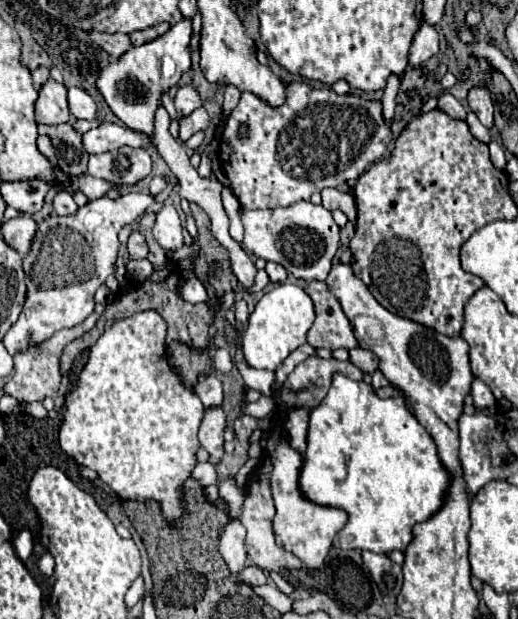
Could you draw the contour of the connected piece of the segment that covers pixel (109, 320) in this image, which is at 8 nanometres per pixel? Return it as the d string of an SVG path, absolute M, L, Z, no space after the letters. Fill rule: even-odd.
M149 212L145 214L141 220L139 220L139 232L145 234L147 238L147 246L149 246L149 260L151 264L155 266L155 272L151 274L151 278L147 278L145 282L131 282L129 284L129 290L123 292L121 296L115 294L113 302L107 304L107 310L105 314L99 318L99 322L95 324L95 328L87 334L83 334L81 338L73 340L65 350L63 350L63 356L61 356L61 372L65 374L69 368L71 368L71 362L75 360L75 356L89 348L101 334L103 334L103 326L111 326L115 322L115 314L135 314L135 312L145 312L145 310L155 310L163 316L163 320L167 322L169 330L167 330L167 344L171 340L179 340L179 342L185 342L187 346L193 346L193 348L205 348L207 342L211 342L211 336L207 334L211 324L213 324L213 314L209 310L207 304L189 304L185 300L179 298L177 294L177 270L171 262L167 262L165 258L165 250L155 242L153 234L151 234L151 228L153 228L153 222L155 222L155 214Z

